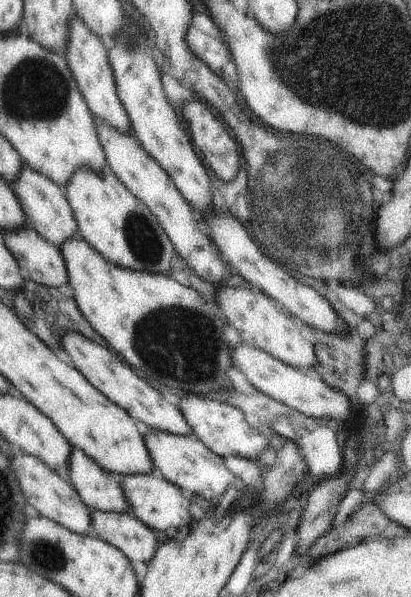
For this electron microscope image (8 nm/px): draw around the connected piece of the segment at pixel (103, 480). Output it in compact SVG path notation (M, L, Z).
M73 448L65 478L71 482L86 506L102 512L129 513L128 500L118 478L112 478L80 448Z

